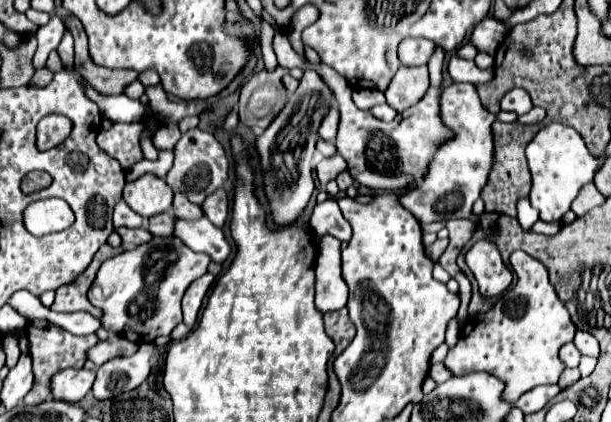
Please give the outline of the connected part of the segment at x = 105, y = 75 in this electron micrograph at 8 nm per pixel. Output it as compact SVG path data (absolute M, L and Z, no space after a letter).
M67 17L63 19L65 27L69 27L73 39L75 39L75 67L83 75L83 79L101 95L123 95L125 87L129 87L135 79L137 73L129 69L103 69L95 65L87 53L87 35L83 31L83 25L79 23L77 17Z

